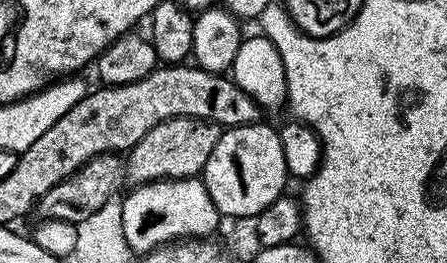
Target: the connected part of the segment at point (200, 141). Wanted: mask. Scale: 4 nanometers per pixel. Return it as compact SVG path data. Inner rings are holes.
M172 118L157 124L128 151L125 173L133 184L154 182L157 179L196 178L202 173L215 148L219 144L222 127L198 118Z

